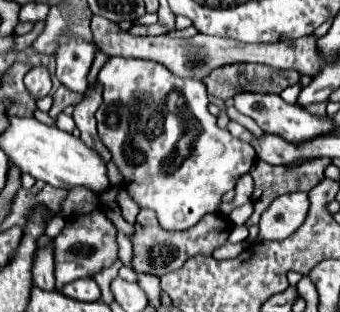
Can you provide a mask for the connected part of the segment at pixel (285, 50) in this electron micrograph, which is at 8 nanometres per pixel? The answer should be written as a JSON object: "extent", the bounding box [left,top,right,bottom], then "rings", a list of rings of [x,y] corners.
{"extent":[92,17,322,81],"rings":[[[92,17],[92,33],[94,43],[100,47],[106,55],[122,55],[132,59],[152,59],[162,65],[166,65],[174,75],[184,79],[198,79],[204,81],[208,73],[214,69],[220,69],[224,65],[232,63],[264,63],[274,69],[296,69],[302,75],[314,77],[318,69],[322,69],[322,53],[318,53],[318,35],[310,37],[298,37],[294,41],[278,41],[278,43],[242,43],[234,39],[224,37],[210,37],[210,35],[194,35],[190,39],[168,39],[164,35],[160,37],[132,37],[126,31],[122,31],[112,21],[106,21],[104,17]]]}

